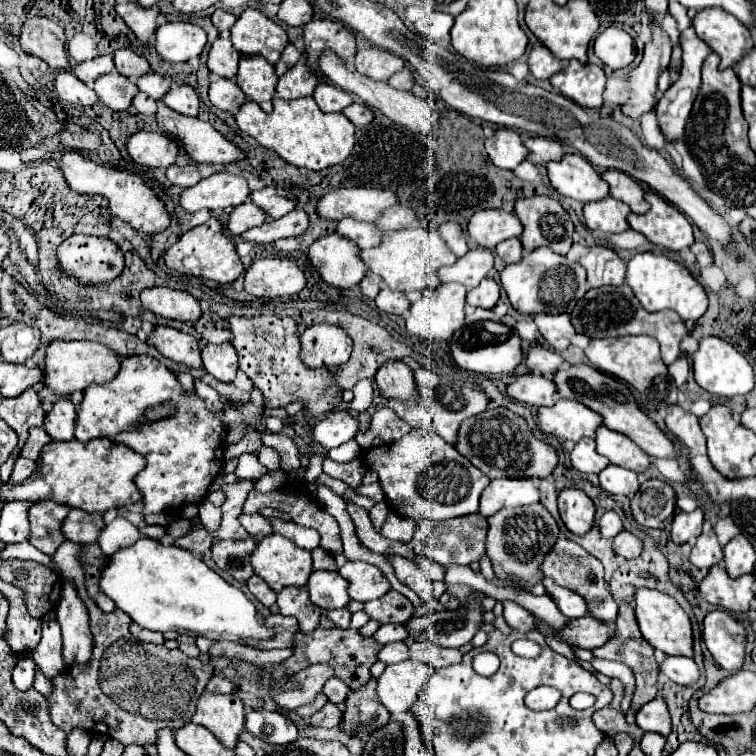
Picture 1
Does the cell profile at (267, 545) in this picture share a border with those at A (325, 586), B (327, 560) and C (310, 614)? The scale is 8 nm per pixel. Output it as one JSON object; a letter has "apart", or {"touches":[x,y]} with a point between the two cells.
{"A":{"touches":[309,577]},"B":{"touches":[311,560]},"C":{"touches":[291,585]}}

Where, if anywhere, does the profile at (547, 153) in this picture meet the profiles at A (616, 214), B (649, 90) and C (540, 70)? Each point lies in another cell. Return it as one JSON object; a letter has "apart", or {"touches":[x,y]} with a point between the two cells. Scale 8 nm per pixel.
{"A":"apart","B":"apart","C":"apart"}

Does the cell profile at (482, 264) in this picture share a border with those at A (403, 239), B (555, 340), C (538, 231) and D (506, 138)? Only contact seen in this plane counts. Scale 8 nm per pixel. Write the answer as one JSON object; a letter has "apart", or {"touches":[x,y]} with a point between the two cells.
{"A":{"touches":[444,266]},"B":"apart","C":"apart","D":"apart"}

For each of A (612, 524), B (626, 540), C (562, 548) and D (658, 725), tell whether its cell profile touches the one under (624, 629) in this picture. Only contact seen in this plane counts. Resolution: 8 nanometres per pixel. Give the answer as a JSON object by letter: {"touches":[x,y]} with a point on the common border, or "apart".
{"A":"apart","B":"apart","C":{"touches":[617,613]},"D":{"touches":[643,705]}}

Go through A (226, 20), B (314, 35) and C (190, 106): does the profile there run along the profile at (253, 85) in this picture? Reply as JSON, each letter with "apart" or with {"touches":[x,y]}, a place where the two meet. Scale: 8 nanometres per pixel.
{"A":"apart","B":"apart","C":"apart"}

